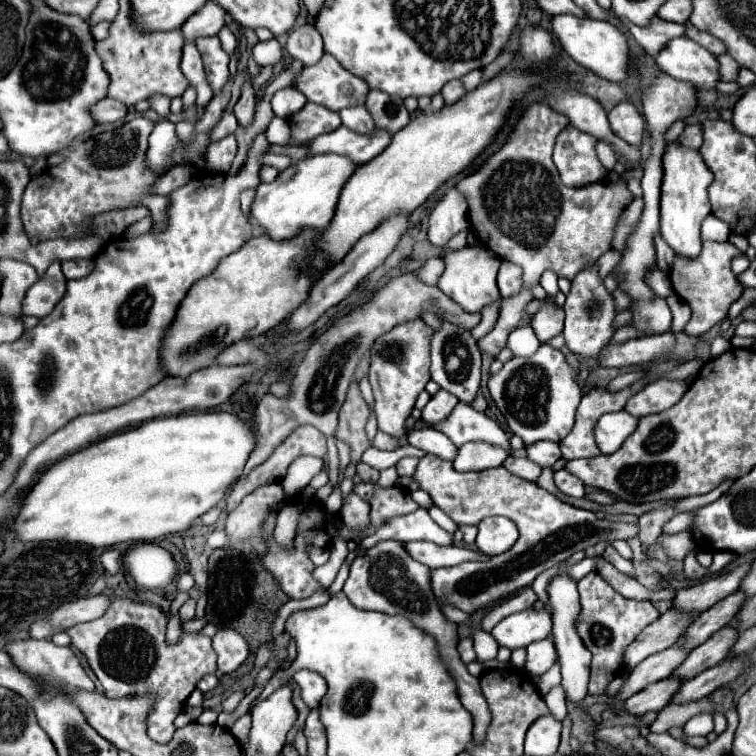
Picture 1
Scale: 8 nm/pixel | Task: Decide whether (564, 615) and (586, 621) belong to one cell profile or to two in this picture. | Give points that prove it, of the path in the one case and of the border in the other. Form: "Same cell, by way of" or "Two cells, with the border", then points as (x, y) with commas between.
Two cells, with the border (577, 582), (581, 609), (575, 618), (574, 627), (584, 645), (592, 652), (589, 693)

